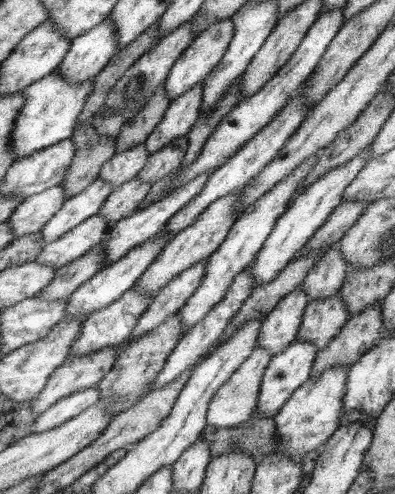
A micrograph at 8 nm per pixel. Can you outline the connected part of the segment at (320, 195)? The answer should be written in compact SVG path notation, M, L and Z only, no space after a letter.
M369 146L365 148L356 158L346 164L341 164L329 170L316 182L313 182L298 198L292 202L287 211L277 220L272 234L266 239L265 247L261 249L252 267L252 279L254 288L266 285L266 283L276 279L278 274L290 263L294 254L298 253L302 247L306 247L309 238L329 219L332 211L343 201L344 189L352 182L352 179L364 168L370 160Z

